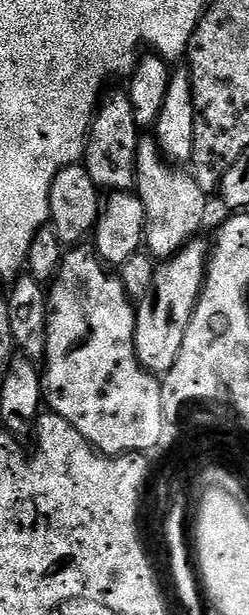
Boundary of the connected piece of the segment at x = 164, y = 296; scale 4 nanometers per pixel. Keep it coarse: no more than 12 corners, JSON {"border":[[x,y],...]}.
{"border":[[195,237],[157,264],[137,304],[138,363],[165,377],[206,280]]}

